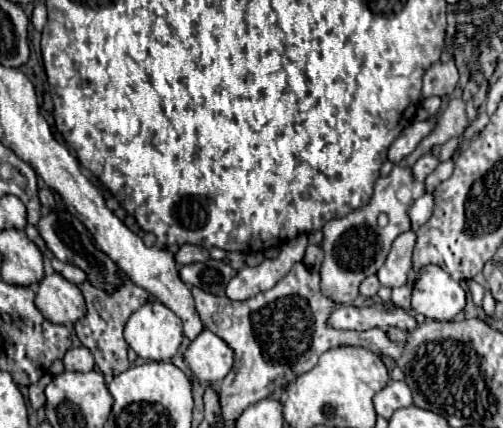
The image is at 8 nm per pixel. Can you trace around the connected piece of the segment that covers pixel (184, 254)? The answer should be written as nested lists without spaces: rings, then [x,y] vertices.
[[[183,245],[177,253],[177,263],[179,265],[189,265],[189,263],[197,263],[197,261],[207,261],[211,255],[207,249],[197,247],[197,245]]]

